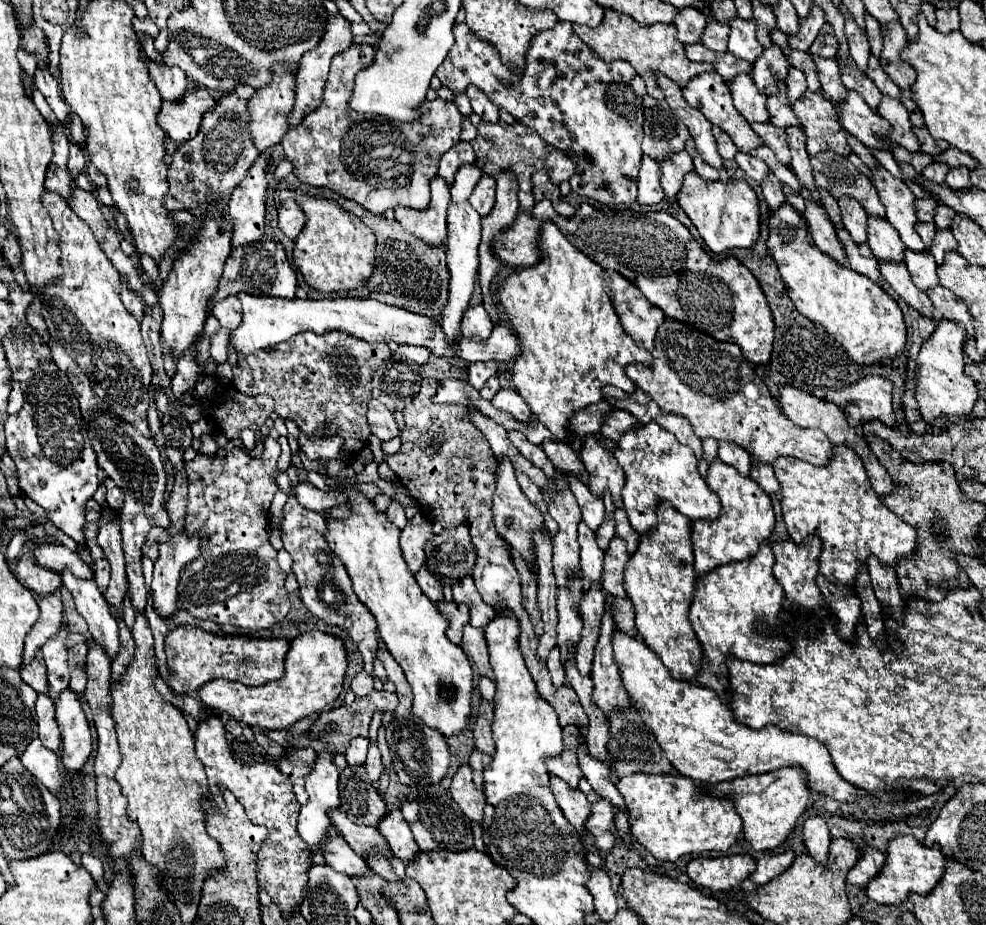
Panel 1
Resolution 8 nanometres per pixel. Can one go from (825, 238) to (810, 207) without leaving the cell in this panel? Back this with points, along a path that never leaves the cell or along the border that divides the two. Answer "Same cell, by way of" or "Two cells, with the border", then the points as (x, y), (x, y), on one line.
Same cell, by way of (821, 223)

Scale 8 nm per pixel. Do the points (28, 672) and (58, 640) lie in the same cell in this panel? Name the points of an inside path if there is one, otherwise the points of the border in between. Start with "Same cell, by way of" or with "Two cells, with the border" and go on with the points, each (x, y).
Two cells, with the border (41, 649), (46, 662), (46, 669), (48, 674), (48, 685), (50, 688), (50, 692), (48, 694)

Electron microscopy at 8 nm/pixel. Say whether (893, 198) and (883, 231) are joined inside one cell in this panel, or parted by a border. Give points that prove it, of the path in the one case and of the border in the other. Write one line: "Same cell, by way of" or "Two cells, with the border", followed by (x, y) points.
Two cells, with the border (886, 217), (886, 219), (893, 225), (893, 228), (897, 230), (898, 235), (901, 237), (902, 243), (905, 244), (906, 247)

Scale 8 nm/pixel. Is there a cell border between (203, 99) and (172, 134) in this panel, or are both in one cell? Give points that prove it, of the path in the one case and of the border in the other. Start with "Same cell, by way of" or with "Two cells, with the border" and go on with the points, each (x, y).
Same cell, by way of (190, 118)

